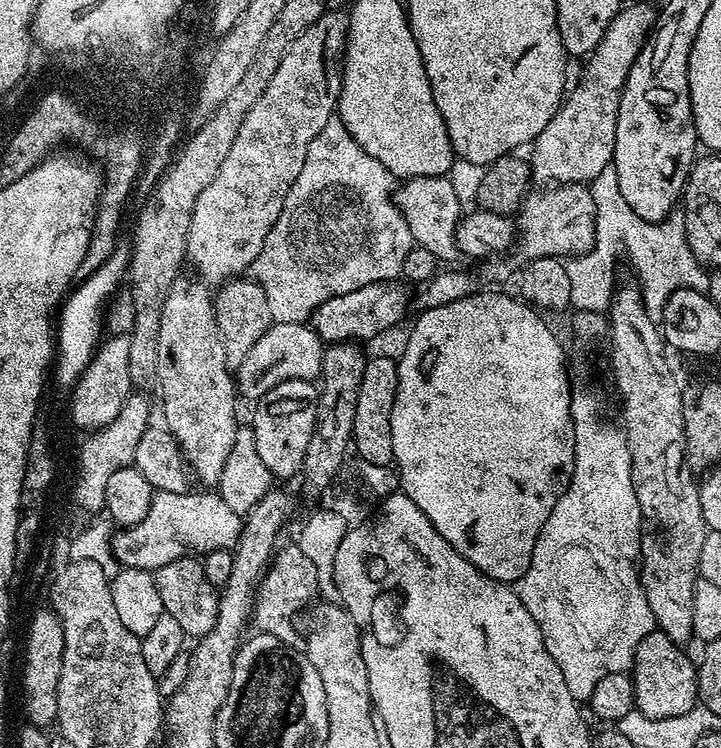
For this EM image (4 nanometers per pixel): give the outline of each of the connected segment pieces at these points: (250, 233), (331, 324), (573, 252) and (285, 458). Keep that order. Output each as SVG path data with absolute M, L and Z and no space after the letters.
M326 14L318 22L314 22L309 28L302 30L302 34L298 34L298 38L294 38L290 50L286 50L286 58L282 58L282 62L278 62L278 71L274 73L274 78L270 78L270 86L266 86L262 98L258 98L258 102L254 102L250 114L246 114L242 126L238 126L238 135L234 137L234 143L231 144L230 151L226 153L226 159L222 161L218 174L214 174L210 186L206 186L206 190L202 190L202 194L198 194L198 202L194 202L194 214L190 218L190 230L186 238L186 250L188 251L186 260L189 265L193 264L196 267L197 274L195 273L195 275L201 281L212 286L220 286L227 281L243 277L251 269L254 258L258 258L258 254L266 242L266 234L270 234L274 222L278 222L278 214L282 214L282 206L286 202L286 194L290 194L290 186L294 186L294 178L298 178L299 172L302 171L302 162L306 162L306 150L310 146L310 142L320 133L322 126L326 126L326 122L333 119L334 88L333 85L332 88L328 85L328 64L324 61L324 55L328 52L328 32L334 31L335 28L343 29L345 24L346 20L343 15Z
M379 280L370 286L350 290L348 294L336 295L327 299L322 306L315 309L310 317L310 324L320 336L323 343L333 344L346 341L365 342L372 340L379 332L392 328L410 308L410 292L400 282Z
M562 184L549 188L552 188L549 192L529 191L515 217L521 261L537 260L543 256L575 258L589 252L596 243L596 207L591 187Z
M283 380L273 388L267 389L254 412L254 420L250 422L250 427L255 434L255 442L258 446L258 458L266 462L266 470L270 470L273 477L292 476L301 471L304 467L307 447L310 445L310 438L316 428L317 420L317 387L309 380Z

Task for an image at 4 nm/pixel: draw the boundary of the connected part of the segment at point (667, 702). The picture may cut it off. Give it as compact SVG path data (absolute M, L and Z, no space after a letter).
M653 630L638 642L630 669L635 711L646 714L646 718L678 718L678 714L686 714L697 707L697 665L684 651L681 645L659 630Z

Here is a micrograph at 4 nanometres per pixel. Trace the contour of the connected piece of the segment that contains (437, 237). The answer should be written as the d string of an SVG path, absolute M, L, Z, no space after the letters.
M414 176L402 190L397 189L394 203L399 208L410 226L413 243L432 252L437 261L450 262L460 256L456 245L456 227L462 218L460 198L451 179L445 176Z

